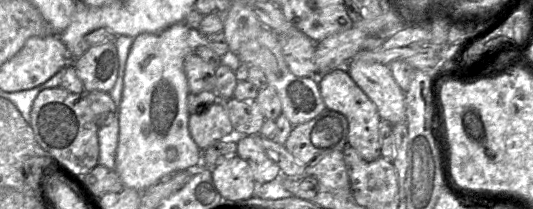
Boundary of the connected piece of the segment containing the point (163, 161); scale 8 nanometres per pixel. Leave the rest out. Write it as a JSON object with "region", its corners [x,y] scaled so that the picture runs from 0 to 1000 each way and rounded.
{"region":[[[345,100],[328,110],[298,158],[266,158],[250,182],[236,292],[229,464],[225,483],[223,665],[216,818],[233,895],[268,919],[302,856],[379,775],[379,722],[353,617],[355,416],[345,340],[345,292],[362,244],[364,211],[379,206],[379,167],[351,129]]]}

